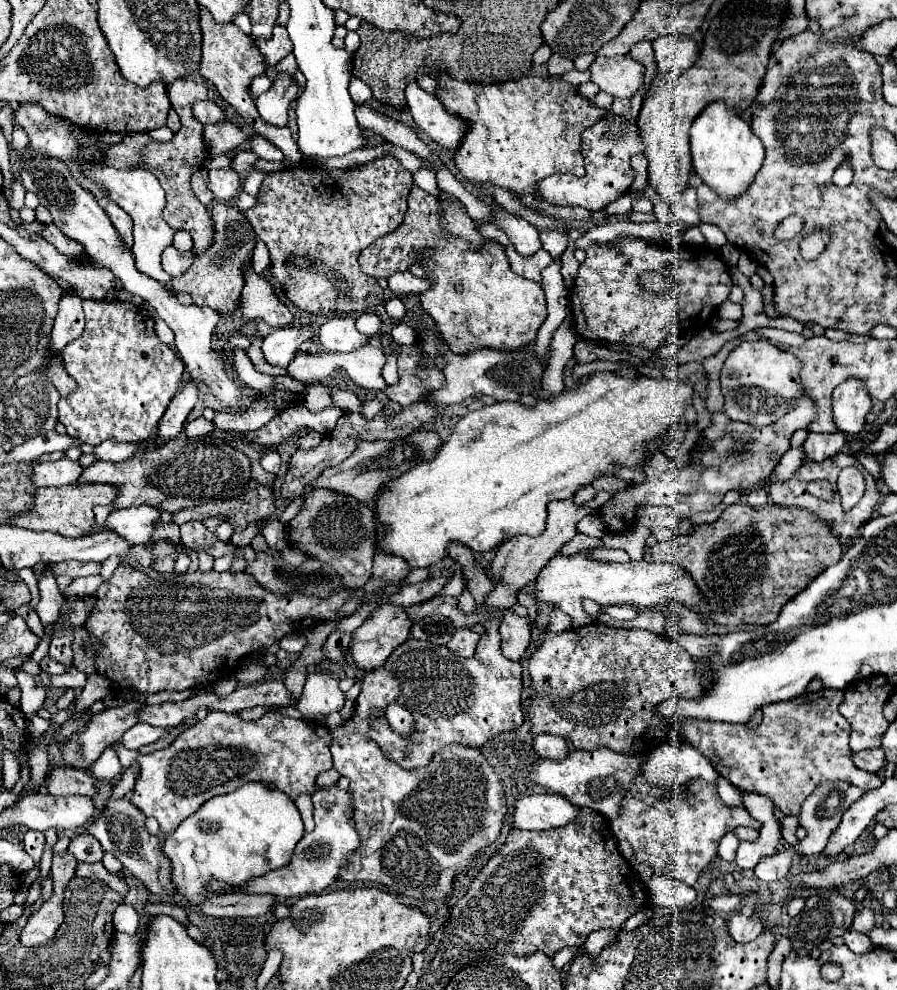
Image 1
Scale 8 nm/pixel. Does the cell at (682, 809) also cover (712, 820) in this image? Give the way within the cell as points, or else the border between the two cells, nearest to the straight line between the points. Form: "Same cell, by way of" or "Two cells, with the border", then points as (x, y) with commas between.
Same cell, by way of (696, 816)

